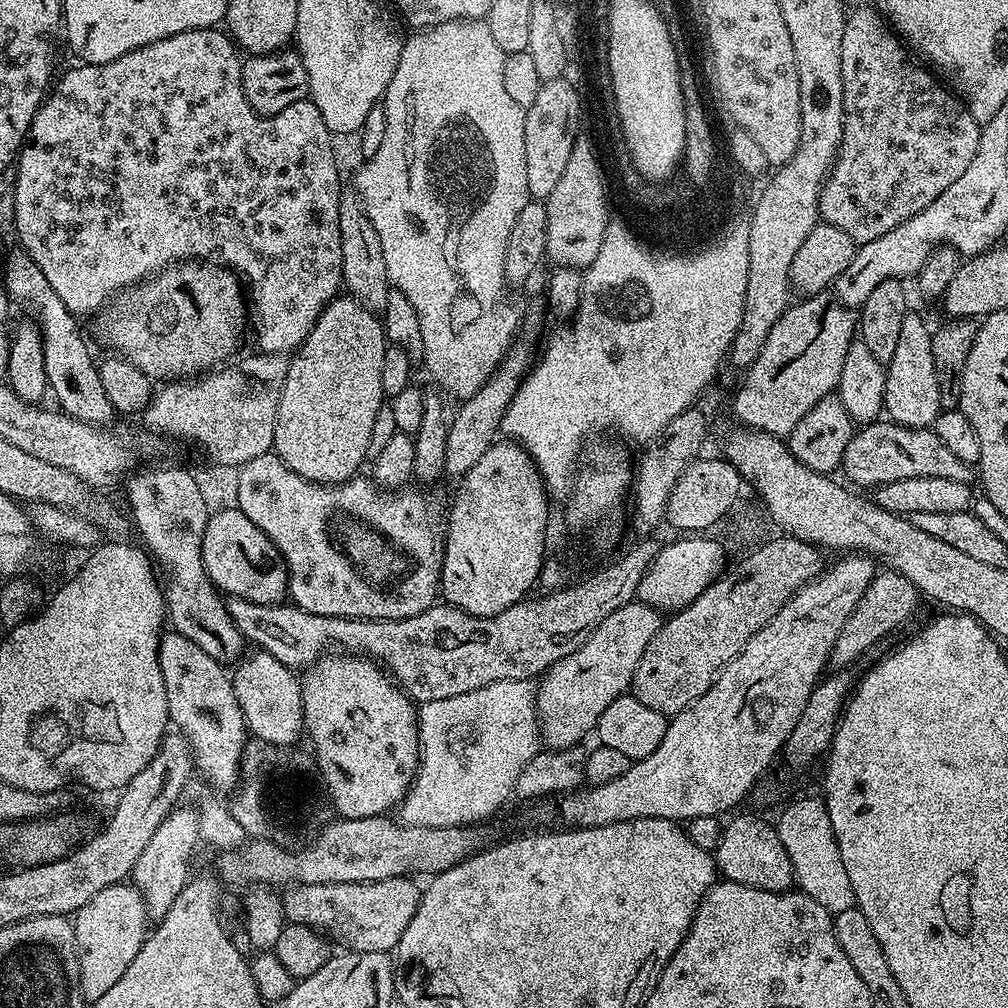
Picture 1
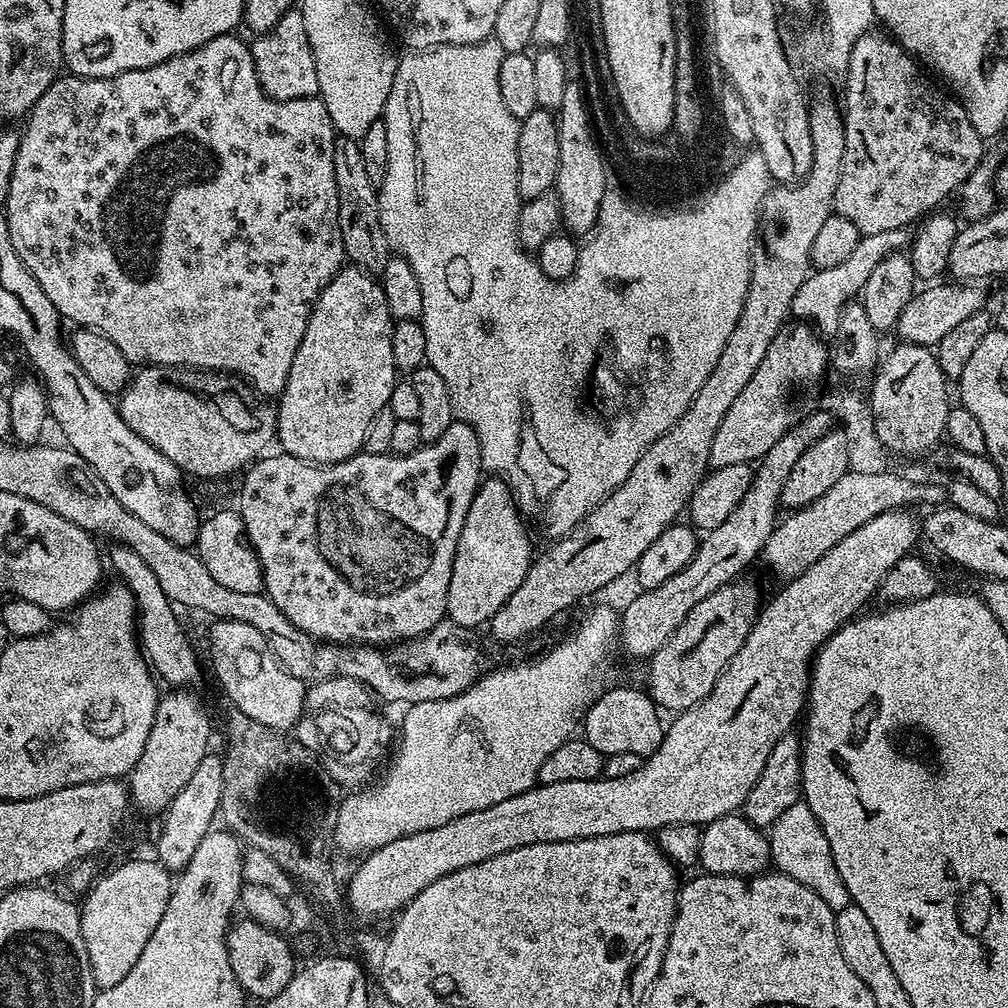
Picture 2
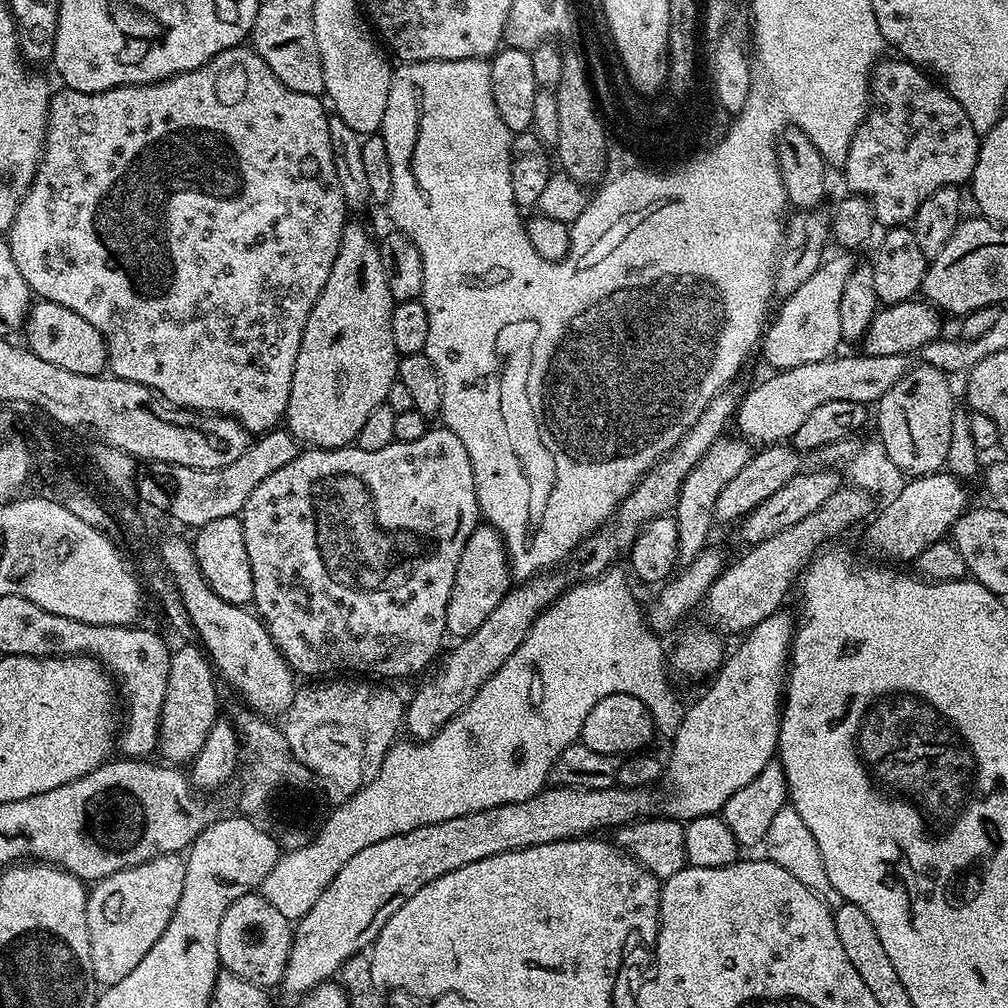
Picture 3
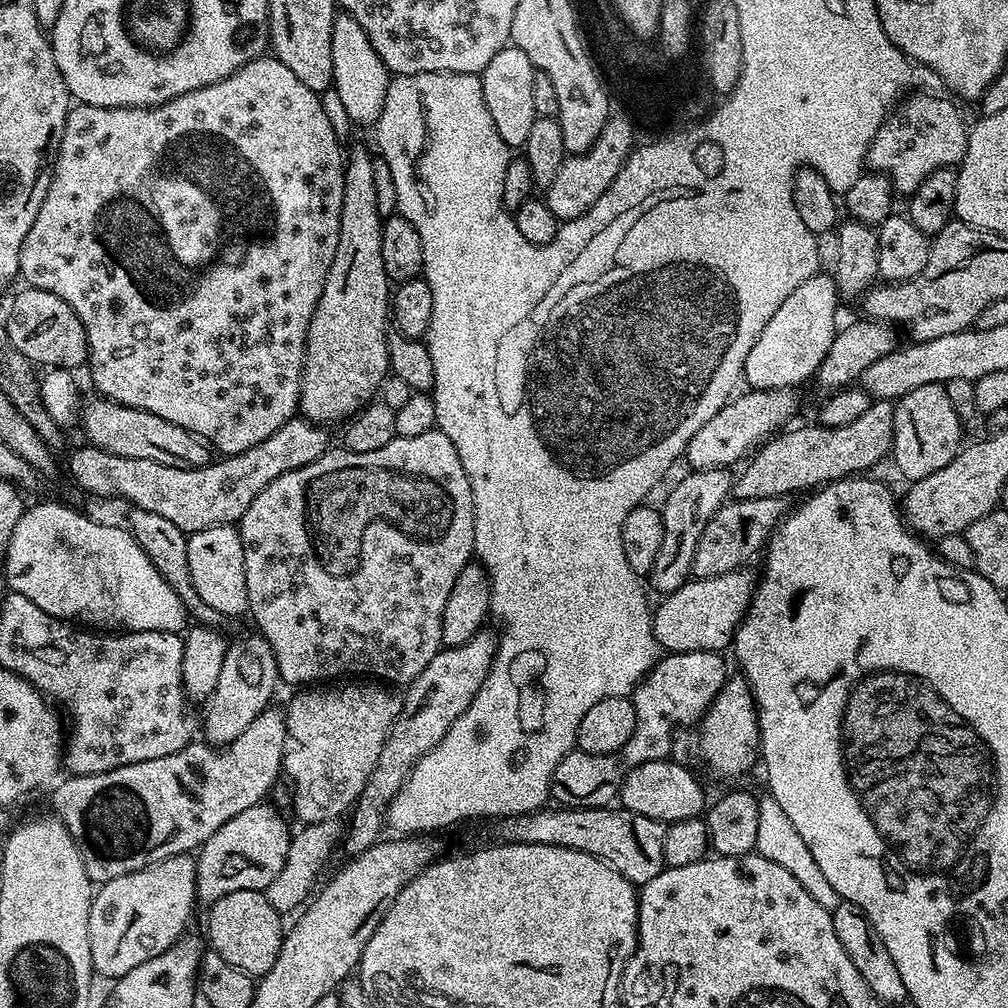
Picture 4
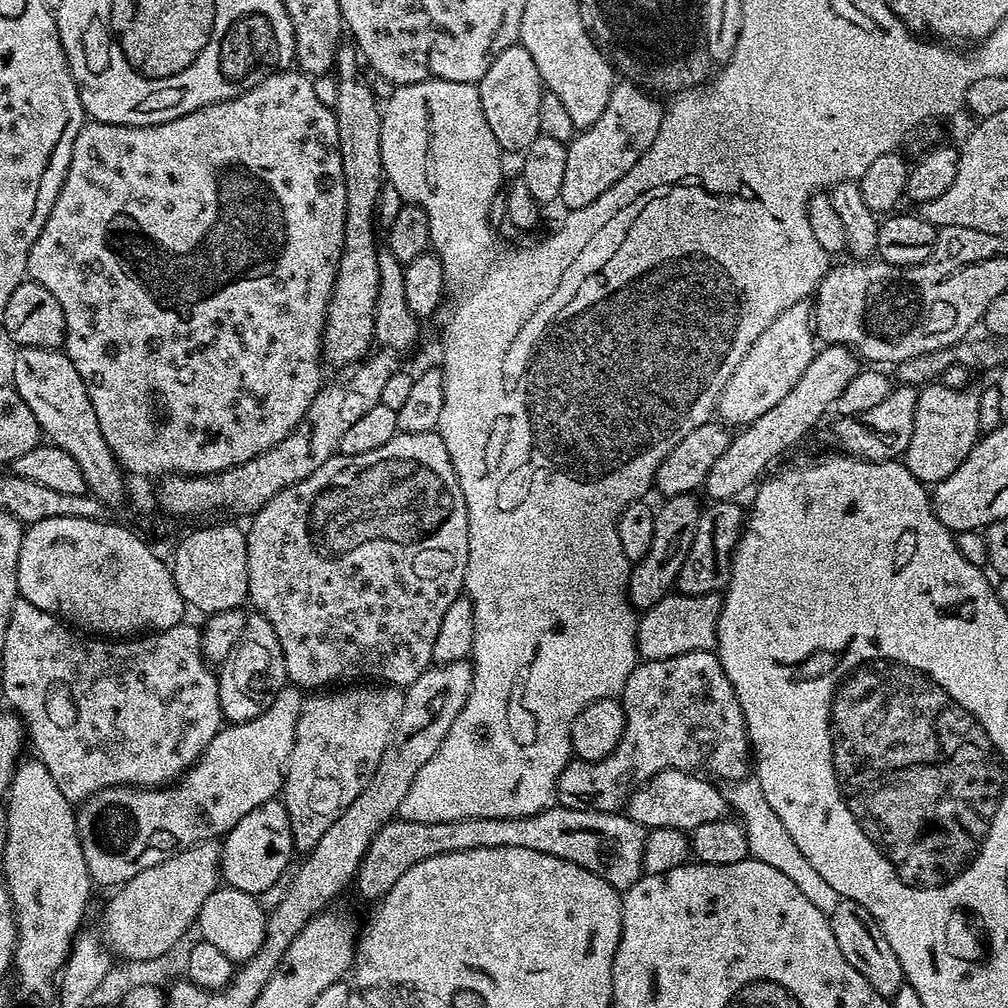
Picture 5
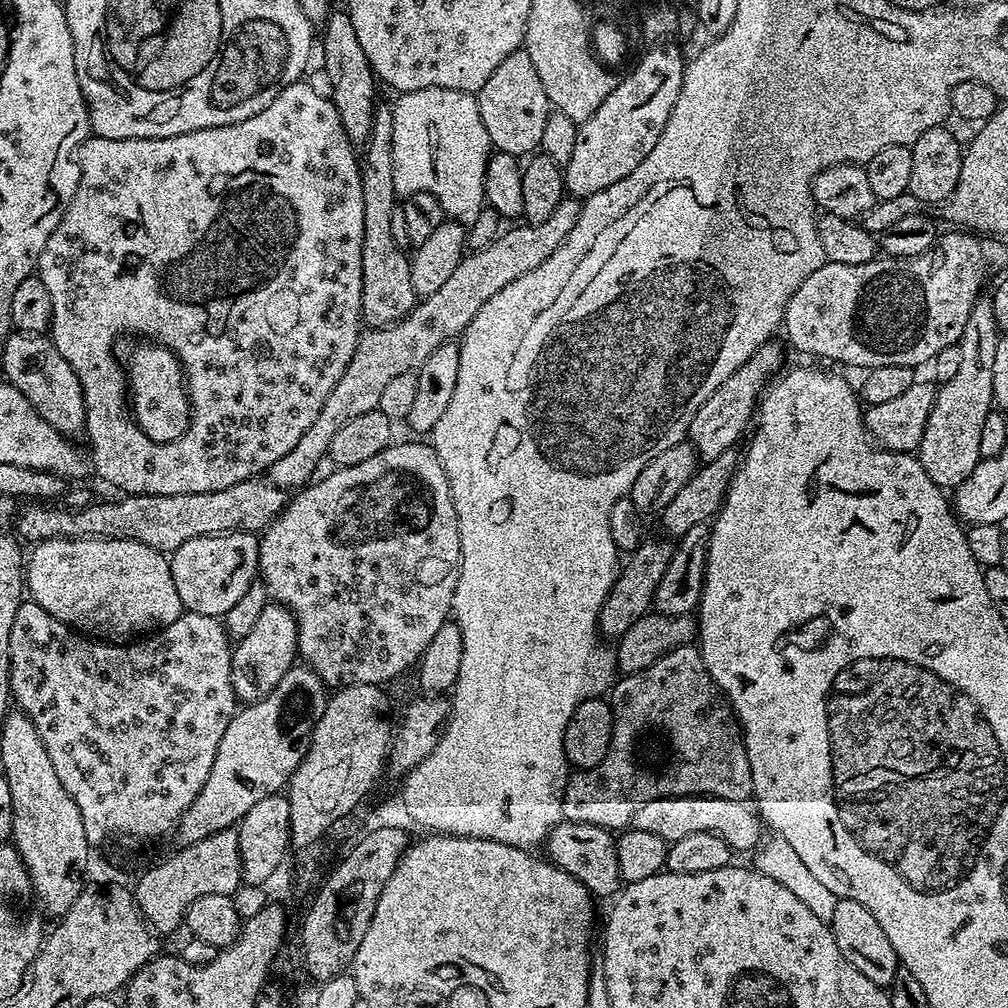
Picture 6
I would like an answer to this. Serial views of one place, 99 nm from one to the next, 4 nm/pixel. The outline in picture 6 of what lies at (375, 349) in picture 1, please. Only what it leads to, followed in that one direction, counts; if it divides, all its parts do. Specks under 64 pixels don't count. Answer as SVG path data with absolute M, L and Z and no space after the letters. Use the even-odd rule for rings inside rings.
M333 10L322 25L324 31L324 62L322 68L330 76L333 96L332 105L338 110L338 118L342 118L342 130L350 138L354 146L363 146L368 142L368 135L374 124L374 114L378 107L376 88L378 81L366 53L358 42L358 34L354 30L354 22L350 22L347 11Z

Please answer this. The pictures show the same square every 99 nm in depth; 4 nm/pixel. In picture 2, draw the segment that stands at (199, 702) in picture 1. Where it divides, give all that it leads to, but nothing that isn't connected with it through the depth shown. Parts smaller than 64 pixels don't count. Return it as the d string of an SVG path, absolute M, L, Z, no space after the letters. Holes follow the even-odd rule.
M112 544L106 552L106 560L112 563L112 568L117 572L117 577L122 578L123 583L128 585L133 598L136 599L138 613L138 639L142 645L142 651L150 665L151 671L161 681L168 683L167 687L172 690L184 690L188 684L196 684L200 680L200 660L176 617L177 609L172 601L166 598L162 591L162 585L158 582L158 574L142 562L134 550L125 544ZM176 611L176 612L175 612ZM164 679L164 680L163 680Z

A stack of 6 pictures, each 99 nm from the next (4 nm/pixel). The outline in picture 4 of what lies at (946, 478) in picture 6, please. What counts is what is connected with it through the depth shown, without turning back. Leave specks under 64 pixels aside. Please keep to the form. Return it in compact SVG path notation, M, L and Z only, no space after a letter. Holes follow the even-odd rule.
M942 384L918 386L918 390L910 390L910 394L895 401L890 456L896 459L896 468L905 476L905 481L926 478L934 474L934 470L942 470L946 462L955 458L962 447L960 429L962 423Z

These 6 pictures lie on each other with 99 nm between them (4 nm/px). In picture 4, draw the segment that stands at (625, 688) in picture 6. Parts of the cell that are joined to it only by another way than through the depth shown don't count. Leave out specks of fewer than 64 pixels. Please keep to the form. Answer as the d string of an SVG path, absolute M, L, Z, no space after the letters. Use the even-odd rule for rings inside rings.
M674 652L657 659L648 675L638 685L639 695L652 700L635 701L636 721L634 734L617 752L605 756L573 750L554 766L550 796L565 808L603 808L611 805L620 795L624 776L642 762L665 759L672 750L672 731L681 726L696 726L704 719L708 707L722 690L726 679L725 657L719 652Z

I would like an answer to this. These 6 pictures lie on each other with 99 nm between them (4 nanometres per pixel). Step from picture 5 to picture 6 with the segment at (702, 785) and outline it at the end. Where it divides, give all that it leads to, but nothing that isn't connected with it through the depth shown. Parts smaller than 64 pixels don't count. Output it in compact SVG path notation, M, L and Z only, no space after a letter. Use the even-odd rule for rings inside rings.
M713 796L654 798L654 802L646 802L642 806L638 806L631 827L647 830L649 834L658 834L658 838L669 842L678 838L686 838L686 834L713 832L718 834L718 838L726 841L731 846L733 853L736 854L748 851L751 853L762 840L762 835L760 836L762 821L745 801L714 798Z

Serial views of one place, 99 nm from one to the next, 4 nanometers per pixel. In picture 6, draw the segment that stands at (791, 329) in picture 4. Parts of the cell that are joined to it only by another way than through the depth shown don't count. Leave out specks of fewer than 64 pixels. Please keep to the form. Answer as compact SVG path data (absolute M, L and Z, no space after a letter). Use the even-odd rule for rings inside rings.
M776 342L763 344L742 366L738 366L738 370L734 370L734 374L730 374L730 378L726 378L726 382L722 382L722 386L718 386L718 390L714 390L714 394L710 394L710 398L706 398L706 402L702 402L702 406L698 406L698 414L694 414L688 427L687 439L701 461L713 460L718 454L737 447L736 439L749 431L758 401L773 377L781 371L779 368L779 346Z

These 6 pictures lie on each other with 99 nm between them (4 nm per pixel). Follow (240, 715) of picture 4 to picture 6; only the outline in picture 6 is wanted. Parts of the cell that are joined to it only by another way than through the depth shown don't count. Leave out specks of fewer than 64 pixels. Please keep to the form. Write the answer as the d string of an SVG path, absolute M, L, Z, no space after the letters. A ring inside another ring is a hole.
M269 602L264 607L258 623L254 625L254 630L250 630L250 634L239 637L232 650L230 678L237 701L244 704L258 702L266 694L270 694L270 690L274 690L278 682L282 682L282 678L298 660L297 634L296 615L289 608L275 602Z

